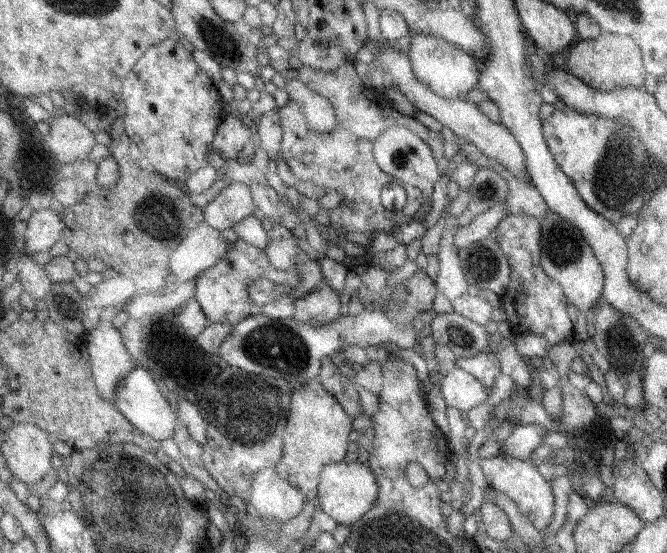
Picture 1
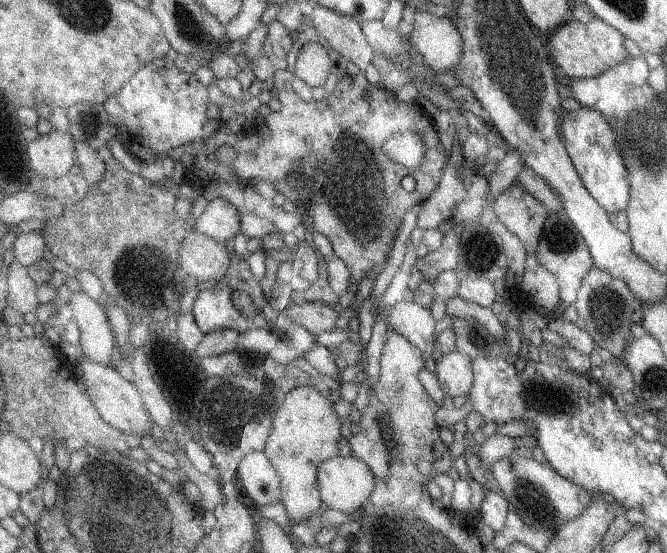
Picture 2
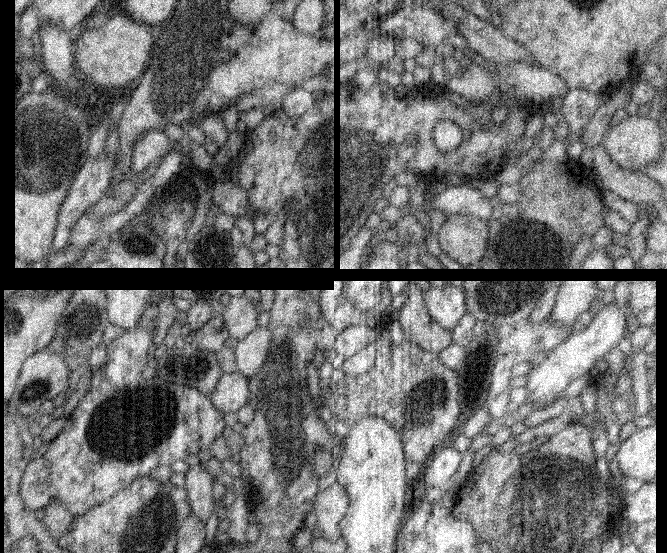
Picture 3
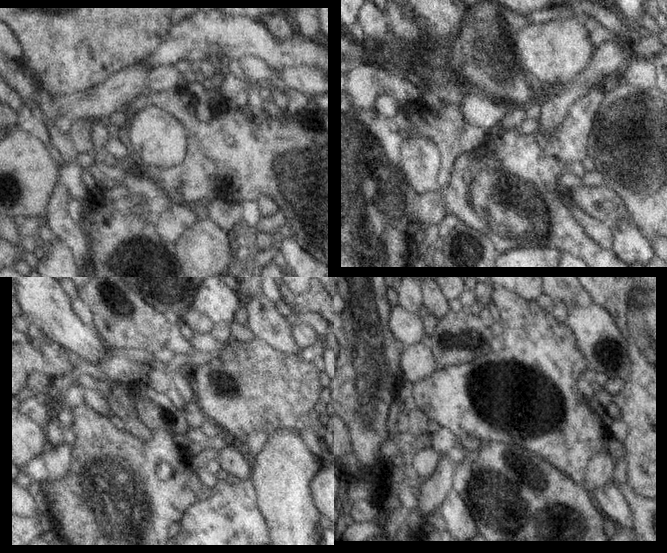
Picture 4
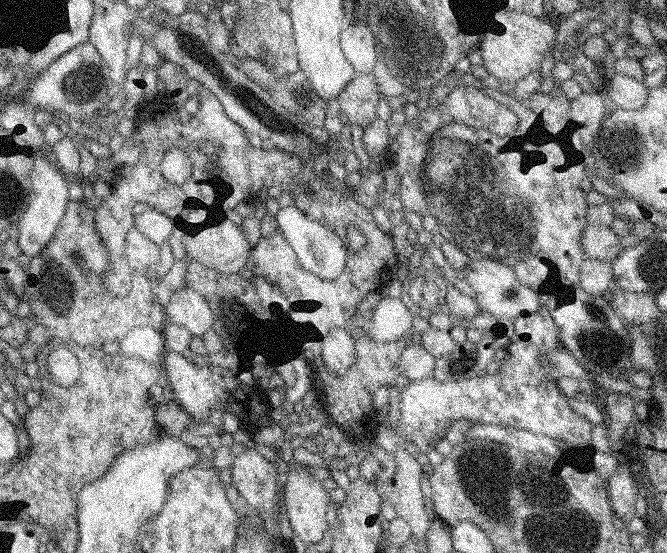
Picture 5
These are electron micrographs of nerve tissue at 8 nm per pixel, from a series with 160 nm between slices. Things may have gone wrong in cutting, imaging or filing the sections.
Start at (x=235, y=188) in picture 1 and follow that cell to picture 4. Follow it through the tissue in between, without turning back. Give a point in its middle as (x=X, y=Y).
(x=175, y=221)

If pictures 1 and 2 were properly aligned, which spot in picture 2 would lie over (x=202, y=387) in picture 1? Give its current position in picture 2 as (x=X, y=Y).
(x=198, y=399)

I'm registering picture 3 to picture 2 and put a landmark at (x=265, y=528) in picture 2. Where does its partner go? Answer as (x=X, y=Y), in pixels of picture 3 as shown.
(x=394, y=544)

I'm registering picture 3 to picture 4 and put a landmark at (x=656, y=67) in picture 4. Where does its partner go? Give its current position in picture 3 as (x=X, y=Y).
(x=31, y=68)

